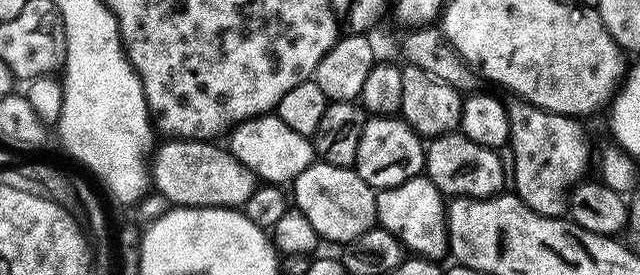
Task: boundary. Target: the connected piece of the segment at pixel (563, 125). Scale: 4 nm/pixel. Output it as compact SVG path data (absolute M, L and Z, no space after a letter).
M516 97L507 104L510 121L510 146L514 153L511 186L514 194L534 213L560 217L566 211L566 192L581 182L588 171L588 139L571 115L544 111Z

